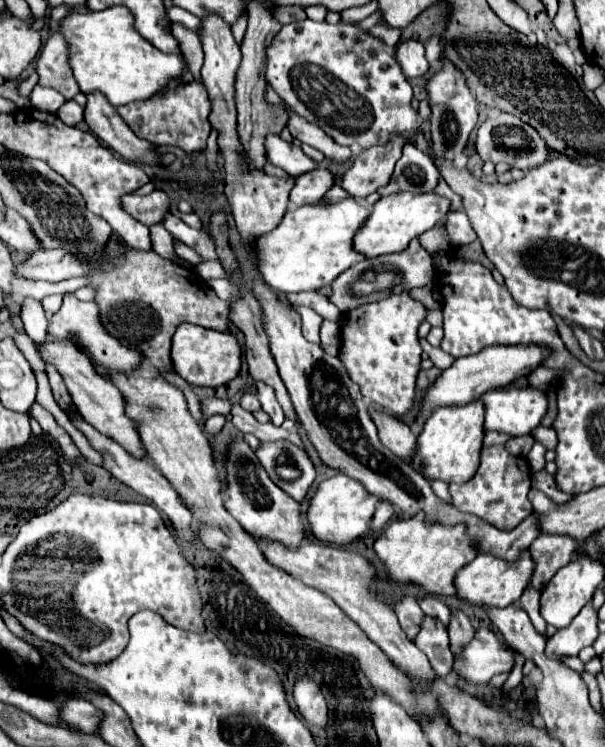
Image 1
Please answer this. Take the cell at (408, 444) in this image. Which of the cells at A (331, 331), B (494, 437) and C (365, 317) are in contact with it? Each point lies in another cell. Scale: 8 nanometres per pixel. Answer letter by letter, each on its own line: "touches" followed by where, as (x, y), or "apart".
A: apart
B: apart
C: touches (385, 410)

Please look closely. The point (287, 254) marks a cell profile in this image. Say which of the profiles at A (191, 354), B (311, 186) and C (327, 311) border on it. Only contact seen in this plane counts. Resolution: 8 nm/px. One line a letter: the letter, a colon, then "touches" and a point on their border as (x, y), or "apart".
A: apart
B: touches (302, 205)
C: touches (300, 292)

